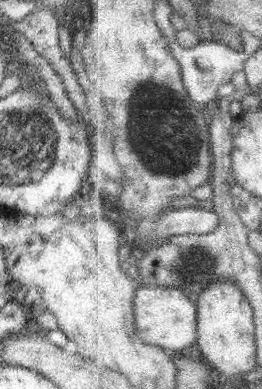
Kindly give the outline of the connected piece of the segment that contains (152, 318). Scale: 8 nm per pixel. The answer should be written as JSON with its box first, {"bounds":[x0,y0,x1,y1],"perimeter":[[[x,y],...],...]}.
{"bounds":[137,285,199,350],"perimeter":[[[142,285],[137,294],[138,332],[145,342],[156,344],[166,350],[186,350],[198,346],[199,307],[183,288],[162,285]]]}

